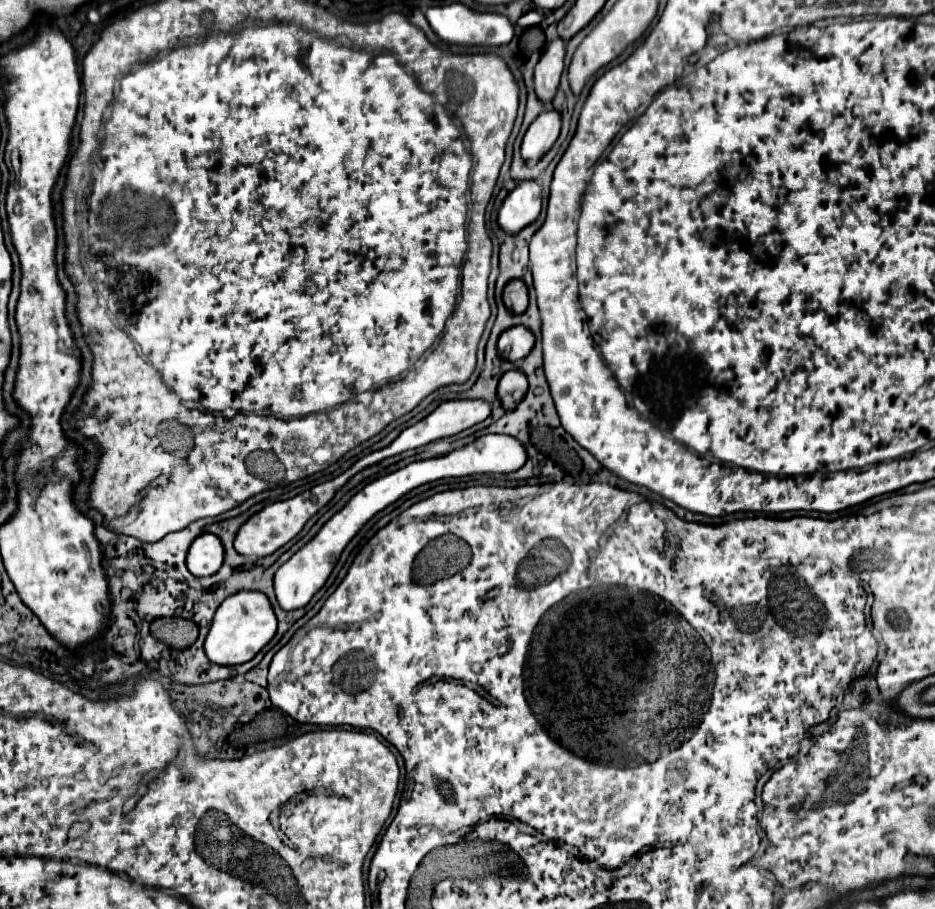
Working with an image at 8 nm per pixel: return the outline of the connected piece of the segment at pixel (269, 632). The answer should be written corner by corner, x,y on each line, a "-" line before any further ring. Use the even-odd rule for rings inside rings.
241,590
229,596
215,612
207,640
205,654
211,662
223,666
235,666
249,662
277,632
277,616
269,598
259,590

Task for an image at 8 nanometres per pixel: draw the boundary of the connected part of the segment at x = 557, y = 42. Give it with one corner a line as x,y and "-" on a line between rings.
555,38
545,46
535,66
535,92
545,102
545,106
551,104
557,92
559,78
563,72
563,58
565,58
565,40

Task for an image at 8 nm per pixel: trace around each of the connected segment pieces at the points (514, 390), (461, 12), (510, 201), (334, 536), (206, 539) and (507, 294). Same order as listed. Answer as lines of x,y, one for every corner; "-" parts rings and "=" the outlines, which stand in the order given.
517,368
505,372
501,382
499,382
499,388
497,388
497,396
499,396
501,404
503,404
503,408
505,410
515,408
523,400
523,396
527,394
527,386
529,384
527,384
525,372
521,372
=
451,2
447,6
433,6
427,10
427,20
431,24
431,28
435,30
435,34
449,44
489,44
489,46
501,46
511,42
515,30
513,30
513,22
507,20
507,16
503,14
495,14
495,12
477,12
471,10
469,6
465,6
463,2
=
523,180
515,190
509,192
499,208
499,226
515,234
531,224
541,212
541,186
535,180
=
485,434
477,438
475,442
457,448
445,456
429,458
413,462
397,472
391,472
387,476
381,476
373,482
369,482
361,492
357,492
299,552
295,552
275,574
275,594
283,610
295,610
309,604
309,600
315,596
315,592
327,582
331,570
335,568
343,548
349,544
349,540
359,532
359,528
373,518
377,512
381,512
385,506
399,500
409,490
439,480
439,478
461,478
469,474
507,474
519,470
527,462
527,450
525,446
507,434
=
209,532
197,536
189,546
185,564
187,564
187,570
197,578
215,574
223,564
221,540
=
511,280
503,290
503,302
511,312
523,314
527,310
527,304
529,304
529,292
527,292
525,282
523,280

